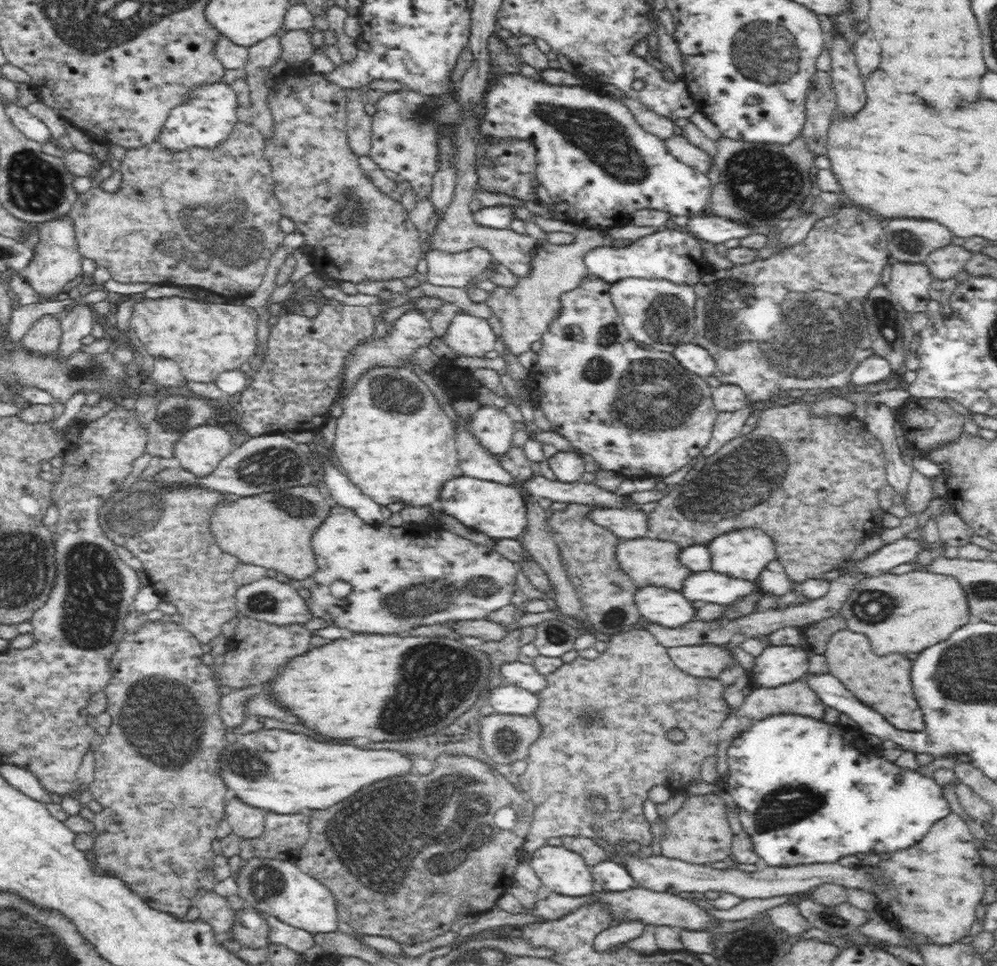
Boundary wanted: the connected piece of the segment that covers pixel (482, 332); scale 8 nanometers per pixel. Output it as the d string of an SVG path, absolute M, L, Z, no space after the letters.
M465 312L455 316L444 338L452 349L471 357L482 357L486 352L495 353L499 339L487 320Z

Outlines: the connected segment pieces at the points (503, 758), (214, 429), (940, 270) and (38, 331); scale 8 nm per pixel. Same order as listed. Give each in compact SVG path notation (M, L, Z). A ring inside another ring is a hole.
M494 713L482 718L481 744L484 755L505 766L524 760L541 736L541 723L534 716Z
M204 424L185 431L182 438L175 444L175 457L181 462L181 466L191 470L196 476L206 476L216 470L220 461L223 461L235 448L232 445L230 432L224 427Z
M950 243L933 250L925 263L936 279L947 279L956 276L963 270L973 256L974 253L966 247Z
M46 314L36 320L23 336L21 342L30 350L58 352L63 335L62 320L54 314Z

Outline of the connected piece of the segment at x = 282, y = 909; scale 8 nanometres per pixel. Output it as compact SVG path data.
M244 858L233 876L237 884L237 895L245 900L251 910L262 915L272 915L290 926L318 934L332 932L336 926L336 909L330 891L313 879L295 860L276 858Z

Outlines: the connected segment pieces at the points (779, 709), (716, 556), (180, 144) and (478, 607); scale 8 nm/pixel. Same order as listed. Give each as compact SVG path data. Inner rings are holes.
M805 679L789 682L780 686L752 686L752 692L748 695L742 706L736 710L736 715L743 720L762 720L766 716L774 715L798 715L821 720L827 706L818 698L815 690L812 690L810 683Z
M753 527L724 534L707 548L712 553L714 571L750 581L759 579L765 566L778 558L778 547L774 538L768 532Z
M222 83L200 86L190 94L188 104L174 108L158 141L163 142L170 150L184 150L192 146L212 147L222 142L232 132L237 122L235 113L237 106L237 96L230 85Z
M334 507L332 518L328 518L316 532L314 552L319 571L302 582L312 595L307 599L311 612L320 618L326 618L328 614L330 620L347 634L390 634L396 630L408 630L412 626L486 619L488 614L508 606L517 590L518 566L486 546L442 529L433 529L423 535L422 528L410 523L399 528L372 527L362 522L354 512L342 507ZM335 581L352 585L352 593L347 599L335 599L332 596L331 585Z

